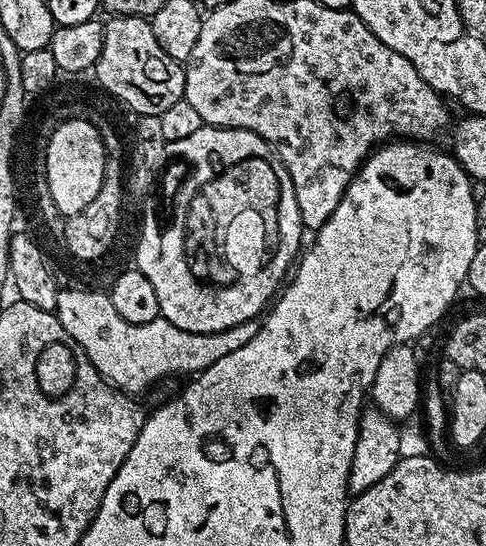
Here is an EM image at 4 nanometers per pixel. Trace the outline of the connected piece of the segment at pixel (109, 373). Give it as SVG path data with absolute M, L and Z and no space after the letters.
M81 287L58 290L55 314L66 336L81 346L80 354L89 358L98 373L114 387L134 397L141 397L148 387L155 386L160 379L202 373L220 358L247 345L255 330L254 321L243 321L219 333L190 333L160 317L143 325L131 325L115 313L115 305L111 305L104 290L84 291Z

